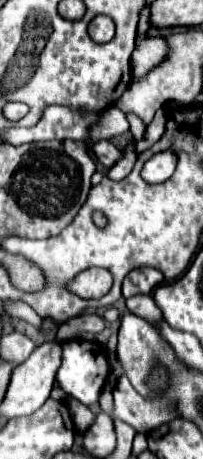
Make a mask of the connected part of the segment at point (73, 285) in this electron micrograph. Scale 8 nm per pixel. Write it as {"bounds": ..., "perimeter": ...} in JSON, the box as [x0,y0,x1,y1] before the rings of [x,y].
{"bounds":[68,268,112,298],"perimeter":[[[88,268],[68,284],[68,288],[80,298],[102,298],[110,286],[112,274],[106,268]]]}

